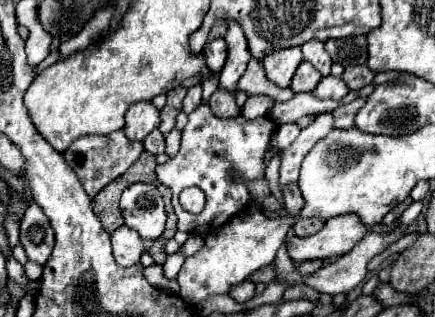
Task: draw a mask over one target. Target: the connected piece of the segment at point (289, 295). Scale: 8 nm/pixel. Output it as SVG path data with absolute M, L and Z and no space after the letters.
M302 283L292 285L284 291L284 299L286 301L294 301L294 299L310 299L310 301L318 301L318 291L314 291L312 287L306 287Z

